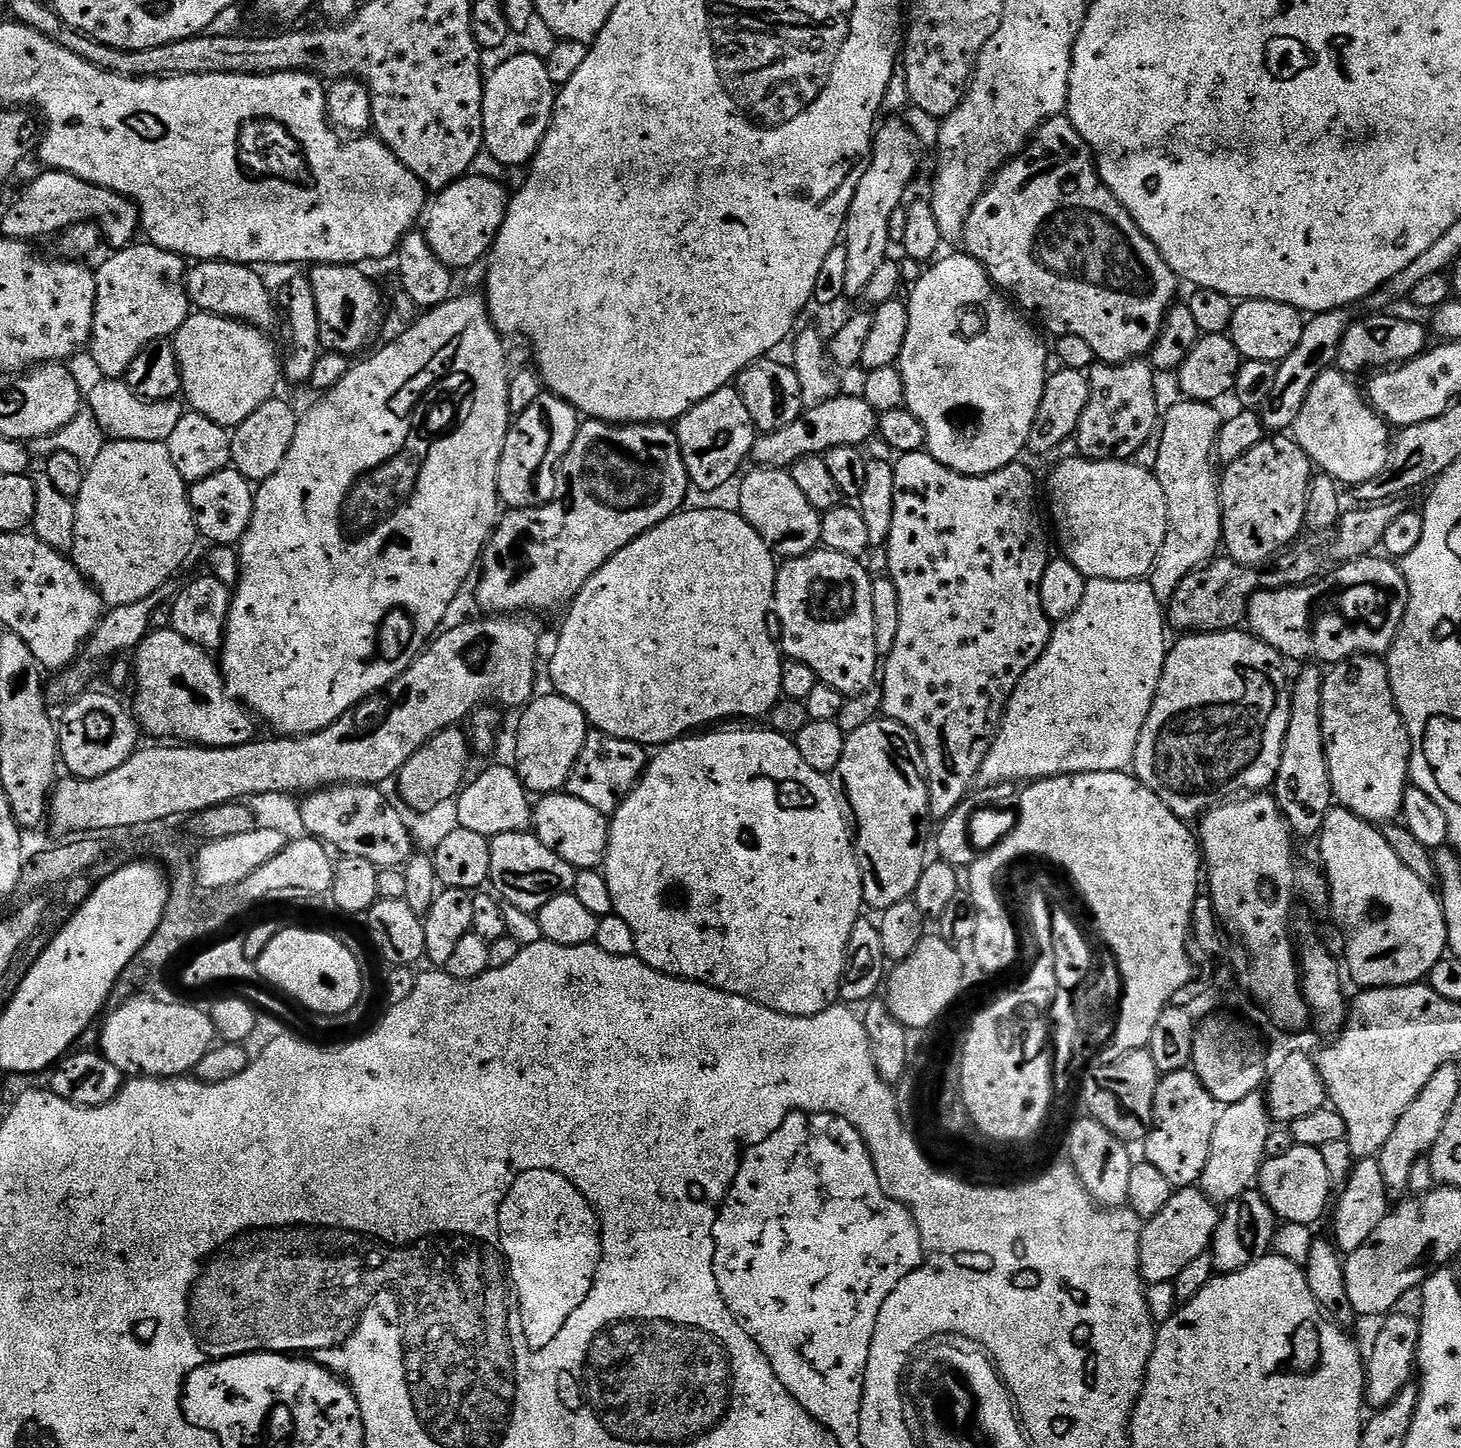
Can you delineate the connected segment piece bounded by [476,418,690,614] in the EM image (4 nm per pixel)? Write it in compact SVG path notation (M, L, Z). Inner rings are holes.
M585 419L580 428L576 431L574 442L570 450L561 460L558 469L558 495L556 499L548 504L542 504L538 508L522 508L519 510L508 510L499 517L498 523L492 529L492 536L488 543L484 545L484 551L478 561L478 576L480 581L476 584L476 600L488 614L536 614L532 612L552 612L555 608L563 609L571 605L576 595L586 586L590 577L598 571L600 567L618 550L625 548L631 540L651 530L655 524L661 524L670 516L675 516L677 512L685 507L684 499L690 493L690 481L688 471L684 465L684 459L680 453L680 443L675 431L667 424L608 424L604 420Z

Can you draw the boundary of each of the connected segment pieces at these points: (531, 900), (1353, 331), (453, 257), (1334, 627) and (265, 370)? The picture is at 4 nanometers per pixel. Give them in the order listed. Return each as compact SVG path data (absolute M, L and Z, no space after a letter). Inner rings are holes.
M531 831L491 837L488 879L504 904L512 904L518 910L533 914L539 913L550 898L571 893L576 874L577 869L566 863L554 850L542 846L540 839Z
M1368 316L1349 323L1346 334L1338 346L1335 367L1345 374L1360 372L1363 368L1388 370L1413 360L1429 347L1429 333L1416 320L1399 320L1396 316Z
M469 174L455 180L449 188L435 193L434 199L436 201L433 204L431 201L426 212L426 239L430 250L434 250L437 258L453 270L468 268L479 260L481 263L491 252L496 235L500 233L504 216L508 212L510 192L488 176Z
M1369 554L1337 567L1340 569L1336 572L1336 609L1333 612L1320 612L1316 616L1311 587L1261 587L1248 600L1247 631L1269 644L1288 662L1308 662L1312 655L1324 655L1328 660L1339 662L1357 654L1379 657L1387 653L1408 608L1408 583L1391 559L1376 558Z
M197 311L176 331L174 343L180 363L180 387L187 407L227 430L234 430L258 406L277 395L282 360L259 327Z

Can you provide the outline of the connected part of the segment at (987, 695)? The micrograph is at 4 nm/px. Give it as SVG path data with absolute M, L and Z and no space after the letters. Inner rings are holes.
M921 450L919 452L903 453L903 455L895 461L893 474L893 521L890 523L890 532L886 541L886 549L888 548L887 575L894 582L894 586L898 590L898 638L894 638L894 646L888 651L888 653L886 653L885 660L888 661L886 661L885 664L883 661L882 664L882 687L884 690L884 707L882 712L887 719L898 722L902 726L906 726L906 730L910 730L914 734L914 738L920 747L922 768L926 773L926 779L928 781L928 810L937 821L942 821L945 820L945 818L948 817L960 803L969 799L970 793L968 793L968 791L971 790L972 783L974 785L977 783L980 767L992 745L991 739L996 735L996 729L999 728L1000 722L1004 718L1004 708L1008 705L1008 700L1012 697L1013 690L1015 690L1018 686L1018 682L1026 674L1026 670L1030 670L1030 666L1034 666L1034 662L1038 662L1040 655L1042 655L1048 648L1054 624L1053 621L1048 619L1048 615L1042 610L1040 583L1042 582L1042 574L1048 565L1050 553L1048 553L1048 540L1044 537L1044 528L1040 525L1040 516L1036 513L1036 480L1032 477L1031 470L1024 465L1024 462L1013 462L1006 467L1000 468L998 471L991 472L985 476L964 476L961 472L955 472L946 466L942 466L931 456L930 453L928 453L928 451Z

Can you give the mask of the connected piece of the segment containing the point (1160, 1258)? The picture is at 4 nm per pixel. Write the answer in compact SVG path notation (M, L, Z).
M1180 1186L1173 1191L1170 1202L1158 1210L1158 1214L1147 1217L1140 1229L1140 1277L1145 1285L1168 1284L1194 1258L1205 1255L1217 1235L1222 1219L1221 1209L1212 1205L1212 1200L1196 1186Z

